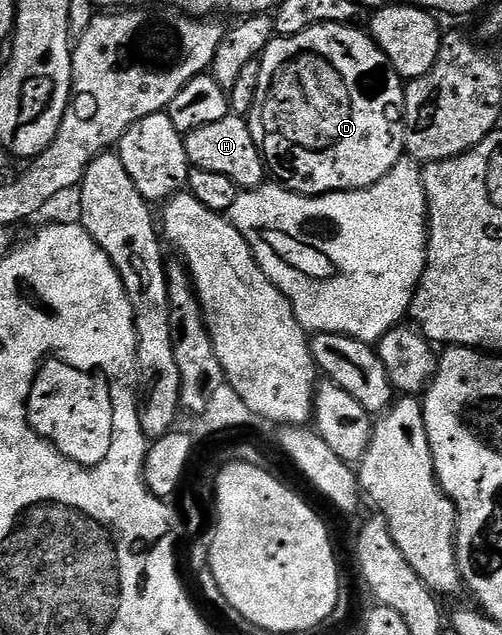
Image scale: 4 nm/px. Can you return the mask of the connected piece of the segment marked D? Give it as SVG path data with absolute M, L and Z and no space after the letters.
M321 23L304 29L292 37L275 37L260 56L260 85L256 89L256 101L248 116L250 132L258 146L258 152L265 161L269 174L274 175L279 184L287 191L298 195L329 195L332 191L363 191L376 181L385 177L404 157L406 150L406 89L400 85L400 76L396 69L384 57L384 53L370 38L365 30L357 31L357 26L345 23Z

